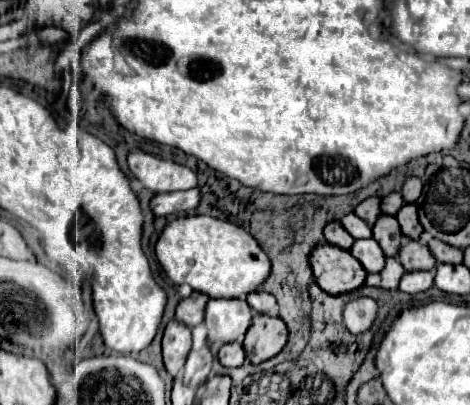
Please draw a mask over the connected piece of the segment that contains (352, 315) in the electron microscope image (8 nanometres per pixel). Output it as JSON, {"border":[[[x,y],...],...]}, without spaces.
{"border":[[[356,298],[344,308],[344,324],[352,334],[368,332],[378,314],[378,304],[372,298]]]}

